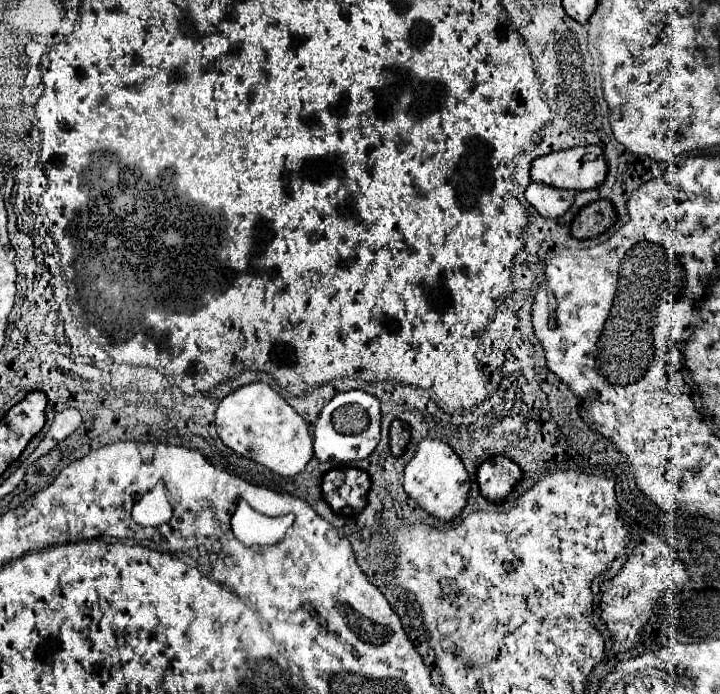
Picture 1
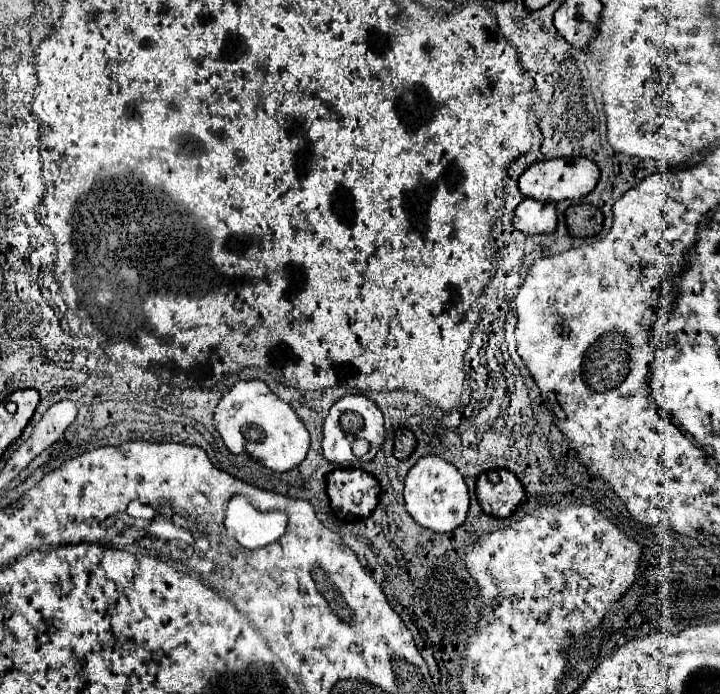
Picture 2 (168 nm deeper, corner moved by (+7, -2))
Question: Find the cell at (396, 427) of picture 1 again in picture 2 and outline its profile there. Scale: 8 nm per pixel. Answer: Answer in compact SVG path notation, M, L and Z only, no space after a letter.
M398 428L394 438L394 456L398 460L406 460L416 448L416 438L408 428Z

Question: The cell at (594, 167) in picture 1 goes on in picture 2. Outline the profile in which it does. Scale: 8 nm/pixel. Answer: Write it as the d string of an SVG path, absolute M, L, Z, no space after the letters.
M556 158L556 160L544 160L532 164L522 176L520 176L520 194L524 198L540 200L540 202L560 202L568 198L582 198L590 194L598 182L600 170L596 164L588 158Z

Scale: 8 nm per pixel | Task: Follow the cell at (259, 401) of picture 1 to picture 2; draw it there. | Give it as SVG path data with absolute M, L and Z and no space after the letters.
M262 380L238 382L216 406L214 426L232 454L248 454L262 460L274 472L296 468L310 450L310 436L304 422Z

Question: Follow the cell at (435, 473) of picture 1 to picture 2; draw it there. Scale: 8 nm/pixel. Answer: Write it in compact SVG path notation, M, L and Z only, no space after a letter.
M424 456L410 468L404 484L406 510L422 528L444 534L464 524L470 496L464 478L452 464L448 464L440 456Z

